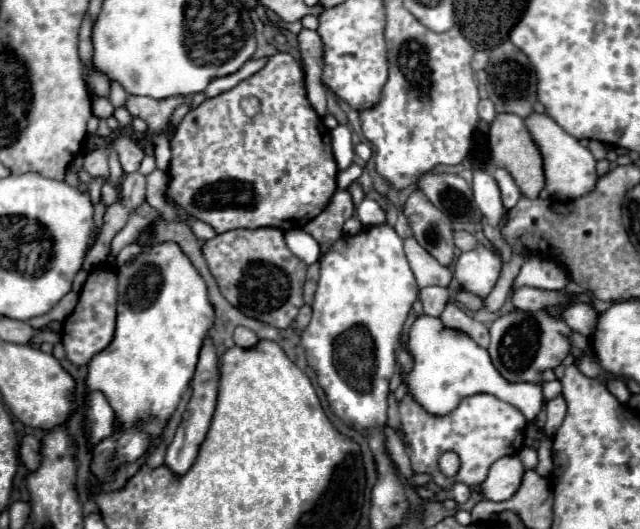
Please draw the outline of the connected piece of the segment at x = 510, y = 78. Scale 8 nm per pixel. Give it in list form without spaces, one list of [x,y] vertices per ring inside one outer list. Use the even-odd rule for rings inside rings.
[[[507,40],[491,50],[489,64],[487,64],[485,72],[489,74],[487,92],[489,92],[489,98],[493,100],[495,110],[499,114],[511,112],[511,114],[517,114],[521,118],[527,118],[533,114],[533,104],[537,102],[537,76],[535,76],[533,64],[525,56],[525,52],[521,52],[517,46],[513,46]]]

